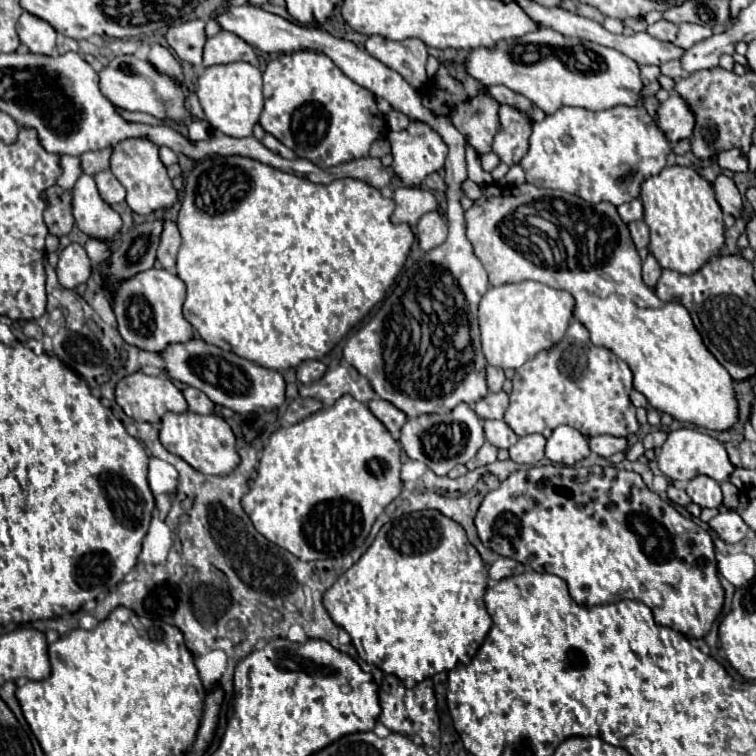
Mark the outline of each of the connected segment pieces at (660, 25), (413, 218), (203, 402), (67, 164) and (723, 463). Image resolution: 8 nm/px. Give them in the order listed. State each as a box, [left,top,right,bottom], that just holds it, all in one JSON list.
[[646,20,678,42],[392,188,438,228],[182,386,214,414],[58,156,82,192],[658,428,736,482]]

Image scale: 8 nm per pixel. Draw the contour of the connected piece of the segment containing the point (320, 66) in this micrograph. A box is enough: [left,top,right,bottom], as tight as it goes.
[260,50,386,168]

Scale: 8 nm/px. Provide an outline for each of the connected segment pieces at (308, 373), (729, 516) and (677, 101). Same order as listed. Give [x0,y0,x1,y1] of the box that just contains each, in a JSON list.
[[296,360,326,386],[708,510,748,544],[658,92,694,144]]

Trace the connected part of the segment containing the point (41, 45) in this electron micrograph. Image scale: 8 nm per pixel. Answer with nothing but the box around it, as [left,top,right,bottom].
[16,12,56,56]

